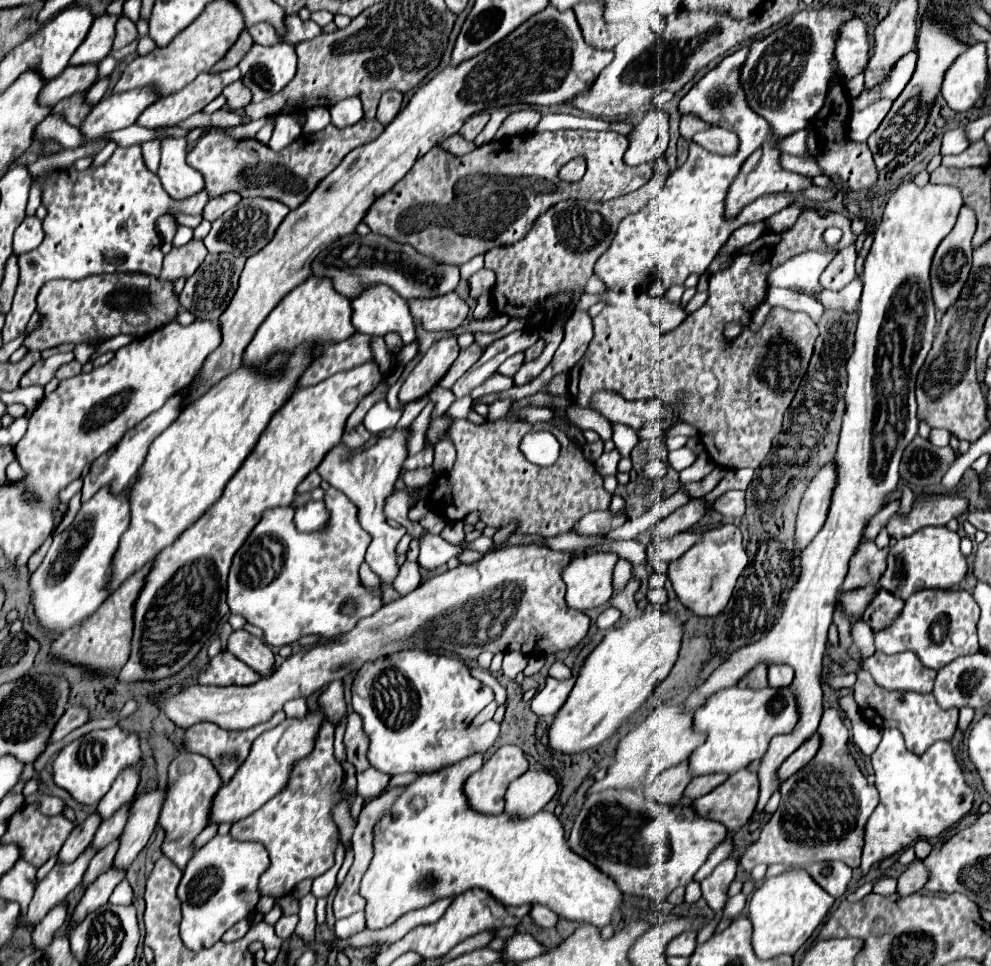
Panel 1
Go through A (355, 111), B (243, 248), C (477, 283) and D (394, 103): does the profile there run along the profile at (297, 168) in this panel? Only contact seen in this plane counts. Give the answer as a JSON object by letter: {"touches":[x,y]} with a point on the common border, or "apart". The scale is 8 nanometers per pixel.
{"A":{"touches":[347,125]},"B":{"touches":[267,198]},"C":"apart","D":{"touches":[379,122]}}

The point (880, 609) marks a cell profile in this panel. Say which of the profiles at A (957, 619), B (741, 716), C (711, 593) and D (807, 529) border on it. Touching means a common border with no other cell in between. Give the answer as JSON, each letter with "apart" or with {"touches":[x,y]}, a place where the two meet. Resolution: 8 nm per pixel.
{"A":{"touches":[893,621]},"B":"apart","C":"apart","D":"apart"}

